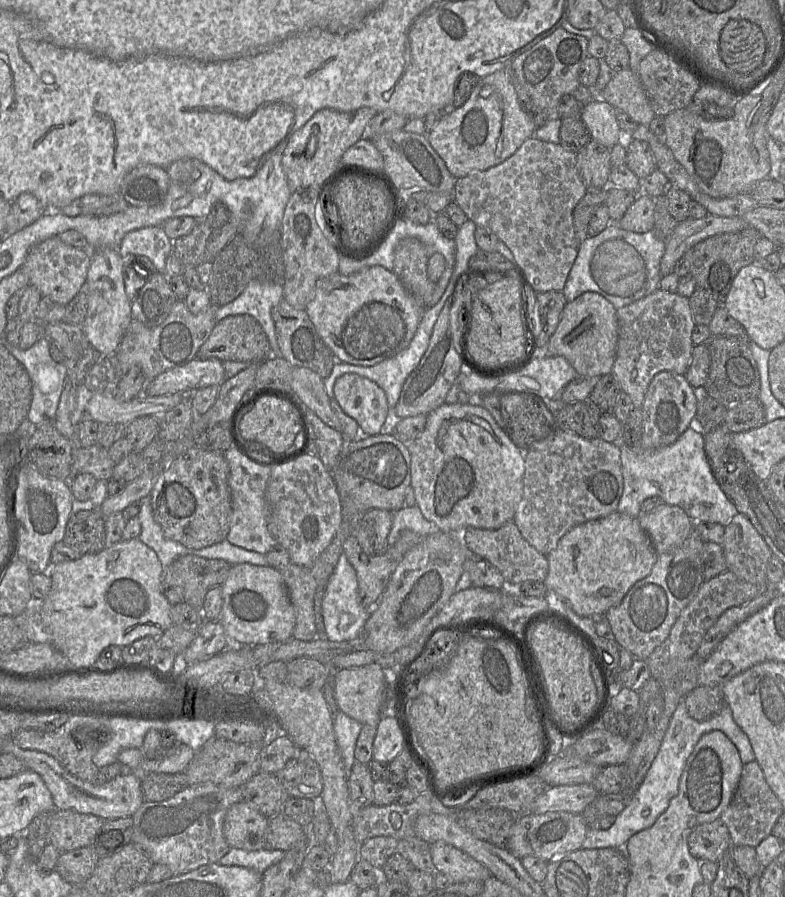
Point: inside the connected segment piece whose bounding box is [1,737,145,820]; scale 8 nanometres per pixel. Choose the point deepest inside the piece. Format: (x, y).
(121, 796)

